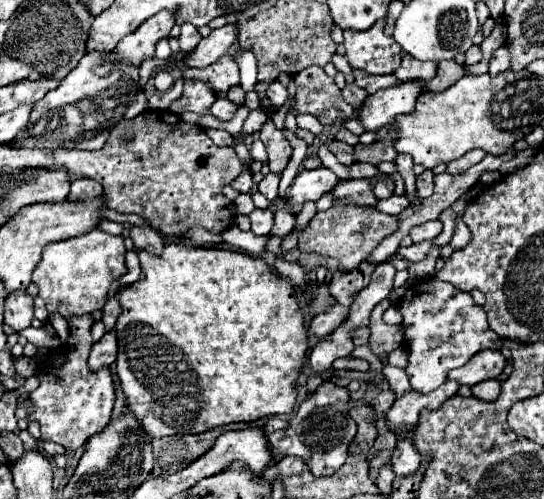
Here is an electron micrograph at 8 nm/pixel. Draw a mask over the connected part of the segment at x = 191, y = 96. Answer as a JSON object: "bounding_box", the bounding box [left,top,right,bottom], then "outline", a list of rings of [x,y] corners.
{"bounding_box":[169,81,215,115],"outline":[[[191,81],[191,85],[185,85],[183,95],[171,103],[169,111],[179,115],[181,111],[191,109],[197,115],[205,115],[213,105],[213,99],[215,99],[215,93],[203,81]]]}

